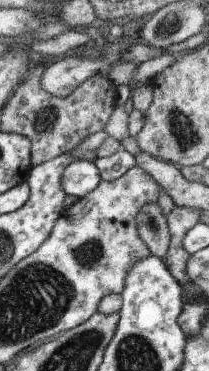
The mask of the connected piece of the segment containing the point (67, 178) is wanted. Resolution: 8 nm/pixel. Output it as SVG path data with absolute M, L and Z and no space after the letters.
M91 161L72 162L62 174L62 190L66 195L82 198L99 185L98 168Z

